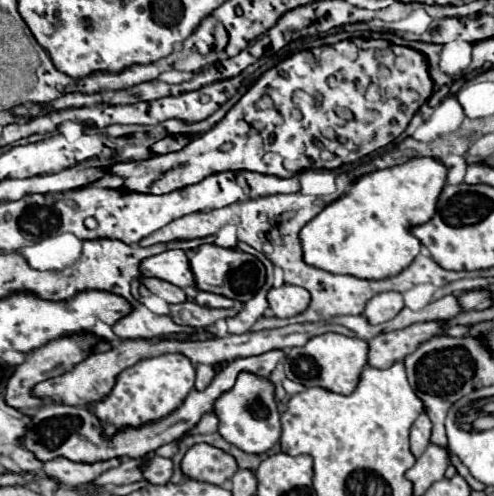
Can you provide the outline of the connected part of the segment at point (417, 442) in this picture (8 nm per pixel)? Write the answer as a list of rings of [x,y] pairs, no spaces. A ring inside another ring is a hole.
[[[422,413],[410,431],[410,449],[416,457],[420,457],[424,453],[424,449],[430,445],[430,433],[432,433],[432,423],[428,419],[426,413]]]

